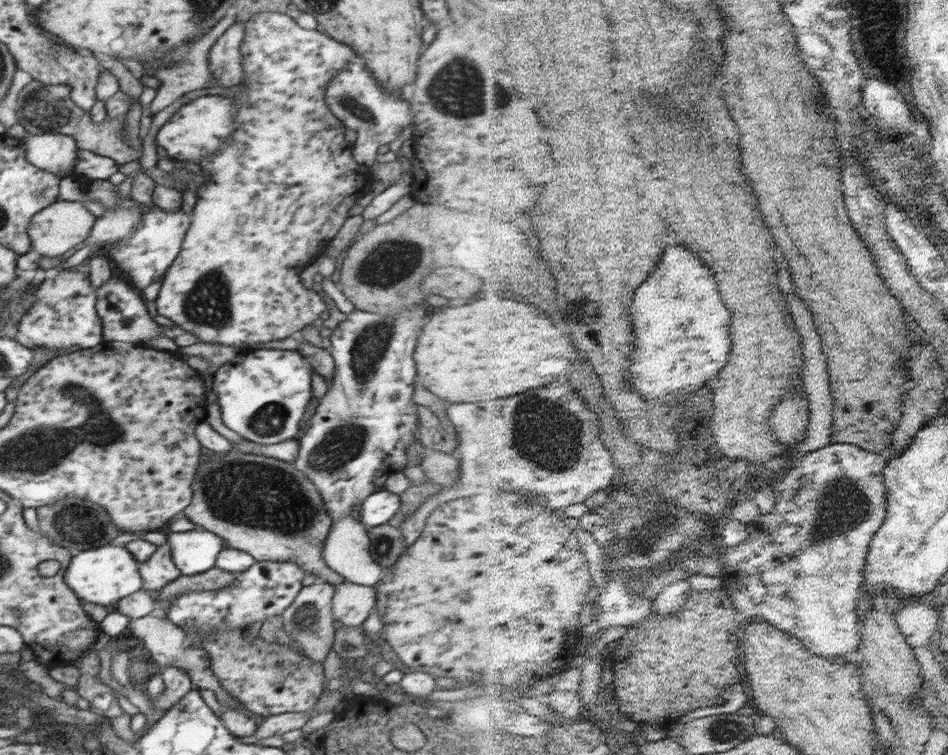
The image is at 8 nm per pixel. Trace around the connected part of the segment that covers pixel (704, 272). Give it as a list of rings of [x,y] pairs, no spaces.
[[[683,243],[668,248],[662,266],[636,294],[632,316],[638,350],[631,356],[629,380],[646,400],[684,400],[684,394],[700,392],[731,361],[734,314],[723,299],[715,271],[694,252]]]

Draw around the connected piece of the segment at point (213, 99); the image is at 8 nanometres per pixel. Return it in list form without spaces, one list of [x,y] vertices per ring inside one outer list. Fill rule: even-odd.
[[[204,95],[182,105],[159,129],[155,142],[167,150],[167,154],[179,161],[190,160],[199,164],[208,155],[220,150],[232,134],[232,98],[220,95]]]

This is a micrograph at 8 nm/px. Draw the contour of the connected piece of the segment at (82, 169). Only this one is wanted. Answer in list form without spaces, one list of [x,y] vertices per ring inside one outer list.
[[[79,150],[75,162],[74,175],[84,177],[86,180],[105,180],[121,170],[113,159],[98,155],[92,151]]]

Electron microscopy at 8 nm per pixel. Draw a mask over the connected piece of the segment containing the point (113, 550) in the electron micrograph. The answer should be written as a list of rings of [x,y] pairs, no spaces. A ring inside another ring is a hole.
[[[105,545],[96,549],[82,550],[71,558],[64,580],[78,598],[92,604],[112,607],[121,598],[130,596],[143,588],[139,563],[134,555],[122,546]]]

